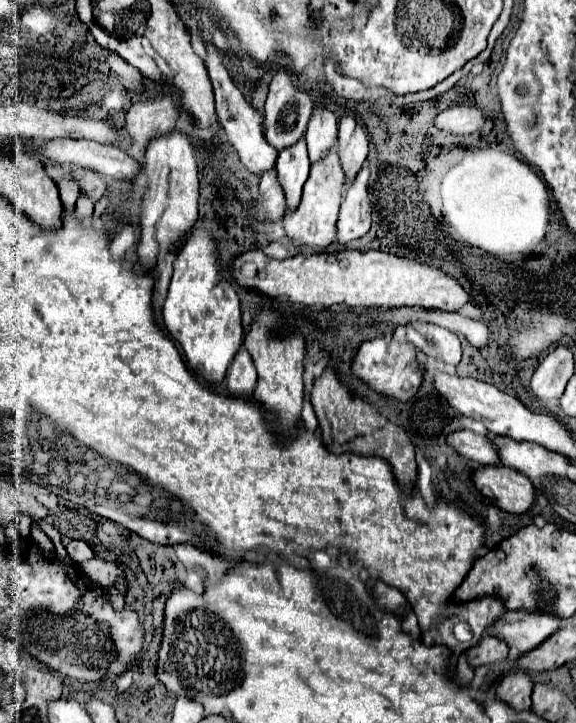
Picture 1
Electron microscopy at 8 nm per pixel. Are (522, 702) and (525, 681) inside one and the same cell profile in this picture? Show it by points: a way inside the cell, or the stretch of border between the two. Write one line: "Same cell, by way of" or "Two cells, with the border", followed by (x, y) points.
Same cell, by way of (519, 701)

